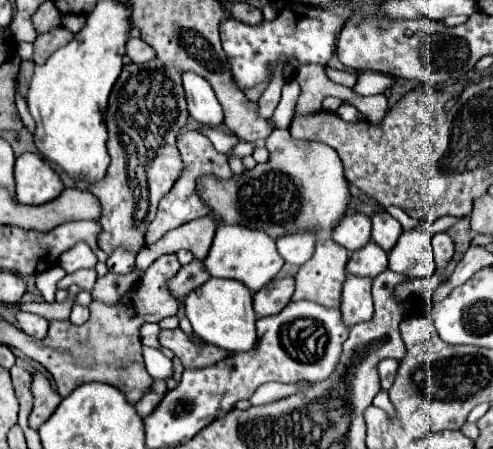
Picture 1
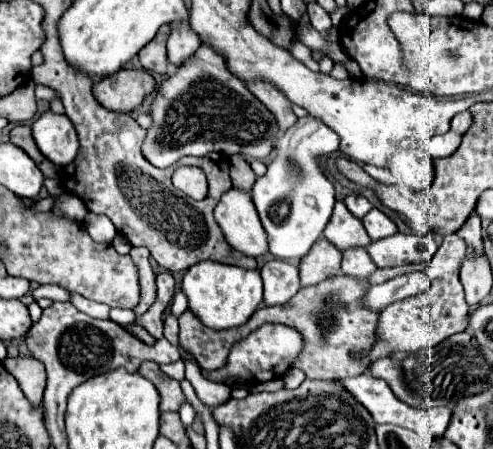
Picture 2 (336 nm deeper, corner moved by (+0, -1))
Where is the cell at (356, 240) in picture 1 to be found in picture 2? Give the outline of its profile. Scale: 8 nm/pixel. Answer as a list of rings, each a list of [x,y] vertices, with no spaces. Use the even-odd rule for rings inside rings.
[[[349,194],[349,196],[345,198],[345,204],[347,204],[349,212],[351,212],[353,216],[357,216],[357,218],[363,218],[363,216],[373,208],[367,198],[357,196],[357,194]]]

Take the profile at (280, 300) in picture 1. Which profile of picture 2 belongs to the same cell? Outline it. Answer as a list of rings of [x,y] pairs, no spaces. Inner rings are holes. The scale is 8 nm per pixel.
[[[283,260],[265,262],[265,266],[261,268],[261,278],[265,286],[263,302],[267,306],[285,304],[299,290],[299,268]]]

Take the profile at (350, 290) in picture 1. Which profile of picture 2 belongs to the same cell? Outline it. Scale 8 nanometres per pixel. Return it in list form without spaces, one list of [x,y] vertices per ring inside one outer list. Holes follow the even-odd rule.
[[[349,248],[349,250],[343,250],[343,264],[341,264],[341,270],[347,274],[347,276],[353,276],[353,278],[369,278],[371,272],[375,272],[375,264],[373,260],[369,258],[367,250],[365,248]]]

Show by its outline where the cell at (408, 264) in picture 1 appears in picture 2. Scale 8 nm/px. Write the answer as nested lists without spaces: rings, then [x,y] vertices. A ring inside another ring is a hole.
[[[393,234],[383,240],[375,240],[367,246],[369,256],[379,268],[403,266],[411,262],[429,262],[438,246],[432,236],[417,234]]]

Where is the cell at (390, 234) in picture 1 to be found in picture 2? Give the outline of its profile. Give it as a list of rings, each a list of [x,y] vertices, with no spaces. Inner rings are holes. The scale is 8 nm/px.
[[[373,208],[371,212],[365,214],[363,218],[363,224],[365,224],[365,230],[369,234],[371,240],[381,240],[385,236],[393,236],[397,232],[397,226],[391,218],[387,218],[381,210]]]

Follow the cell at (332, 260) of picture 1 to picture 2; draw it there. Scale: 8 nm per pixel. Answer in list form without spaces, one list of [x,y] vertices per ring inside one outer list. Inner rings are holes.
[[[321,238],[321,242],[317,240],[311,246],[309,254],[301,258],[299,264],[301,286],[311,286],[325,278],[331,278],[339,272],[339,268],[341,268],[341,252],[331,242]]]

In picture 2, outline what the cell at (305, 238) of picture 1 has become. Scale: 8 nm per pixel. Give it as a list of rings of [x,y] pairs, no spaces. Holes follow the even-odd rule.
[[[313,116],[297,118],[297,122],[279,136],[277,156],[267,164],[265,176],[255,180],[251,190],[261,224],[267,232],[269,252],[281,260],[303,258],[309,248],[321,238],[335,204],[333,184],[319,168],[319,156],[339,148],[339,136]],[[285,206],[287,210],[281,212]]]

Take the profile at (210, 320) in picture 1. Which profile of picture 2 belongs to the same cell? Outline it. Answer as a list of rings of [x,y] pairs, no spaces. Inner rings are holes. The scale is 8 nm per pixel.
[[[209,260],[191,266],[181,286],[189,298],[189,310],[213,330],[225,330],[245,324],[263,302],[263,282],[257,270],[245,270],[239,266]]]

